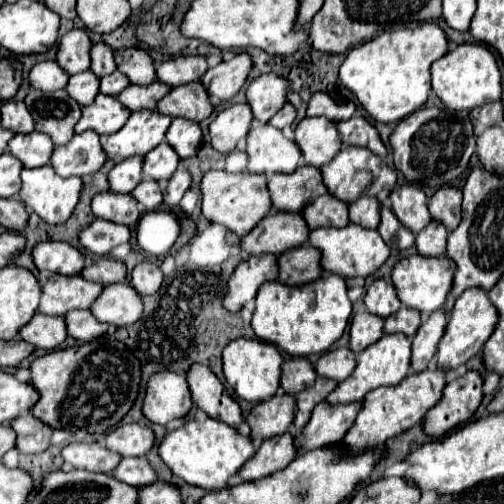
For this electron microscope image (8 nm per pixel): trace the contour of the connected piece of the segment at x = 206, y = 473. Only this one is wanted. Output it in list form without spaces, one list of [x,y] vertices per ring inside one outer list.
[[[206,418],[202,422],[190,420],[186,426],[172,430],[160,444],[160,456],[166,466],[186,480],[188,484],[206,488],[206,490],[222,490],[228,486],[228,480],[238,474],[238,470],[256,454],[256,446],[250,438],[242,436],[236,428]]]

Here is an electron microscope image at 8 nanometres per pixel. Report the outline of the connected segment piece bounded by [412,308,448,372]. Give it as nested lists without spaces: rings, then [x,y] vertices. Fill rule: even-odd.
[[[444,308],[432,312],[426,322],[422,322],[420,330],[412,338],[412,370],[422,372],[430,366],[438,342],[442,340],[442,334],[446,332],[446,322],[448,322],[448,312]]]

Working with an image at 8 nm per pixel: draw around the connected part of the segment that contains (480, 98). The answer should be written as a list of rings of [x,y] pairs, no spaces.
[[[460,44],[432,64],[432,90],[452,110],[472,110],[486,102],[500,100],[502,72],[494,52],[484,44]]]

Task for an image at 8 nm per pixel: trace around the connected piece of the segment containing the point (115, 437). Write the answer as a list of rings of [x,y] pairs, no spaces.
[[[124,424],[106,436],[106,446],[122,456],[146,456],[156,444],[156,434],[142,424]]]

